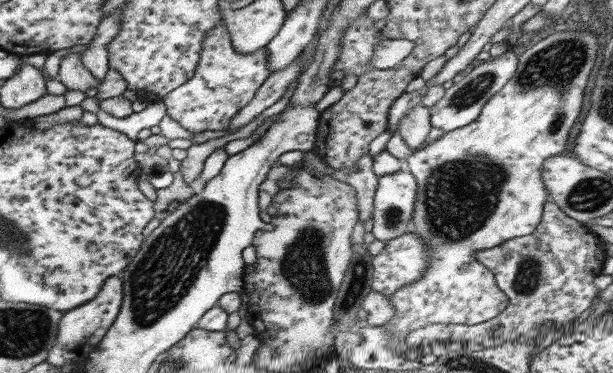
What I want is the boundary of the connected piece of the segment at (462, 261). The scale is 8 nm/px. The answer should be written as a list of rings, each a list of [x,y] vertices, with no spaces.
[[[579,27],[555,31],[532,44],[518,56],[513,76],[487,99],[473,122],[443,133],[439,139],[413,150],[406,158],[408,171],[416,182],[411,216],[413,233],[430,246],[430,253],[422,277],[386,296],[394,312],[383,325],[390,332],[388,347],[395,354],[402,356],[411,347],[402,342],[412,330],[421,326],[431,323],[479,324],[497,316],[507,306],[507,295],[495,284],[492,272],[479,266],[474,252],[499,246],[513,237],[525,236],[533,232],[541,220],[543,203],[549,196],[540,177],[540,168],[546,158],[565,150],[567,130],[571,130],[581,112],[581,90],[587,84],[597,52],[595,36],[589,34],[589,30]]]

